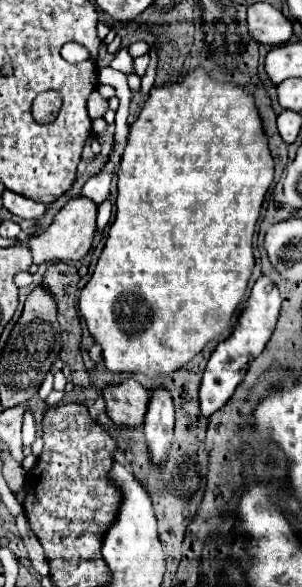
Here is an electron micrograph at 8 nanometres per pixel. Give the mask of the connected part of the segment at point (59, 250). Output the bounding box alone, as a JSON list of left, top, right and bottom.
[27,197,97,265]

